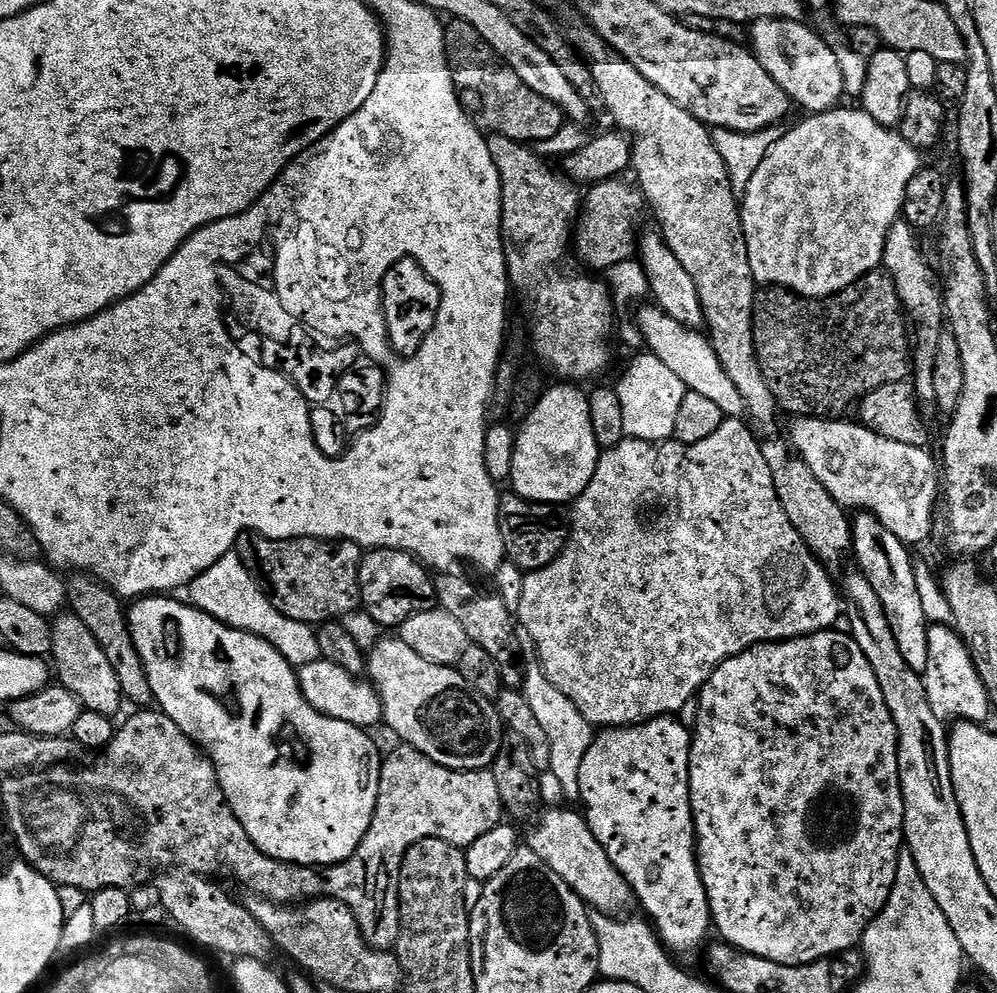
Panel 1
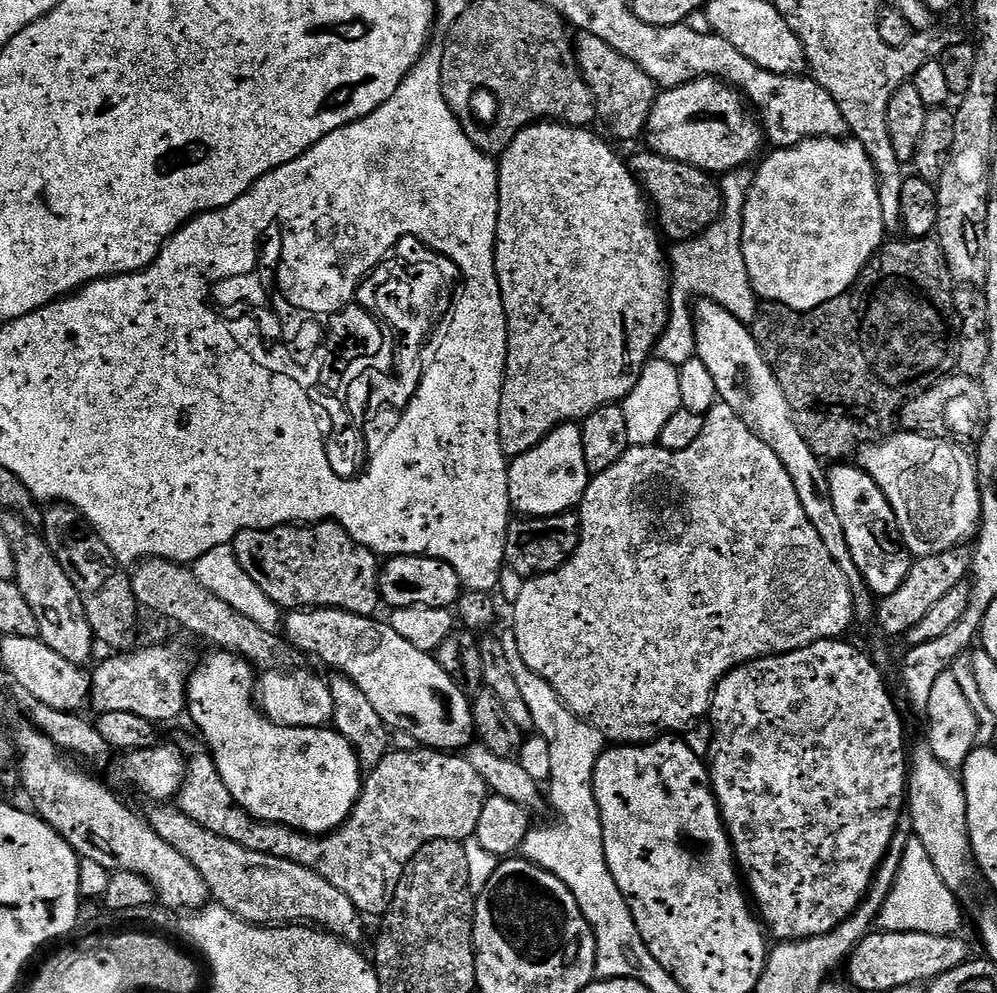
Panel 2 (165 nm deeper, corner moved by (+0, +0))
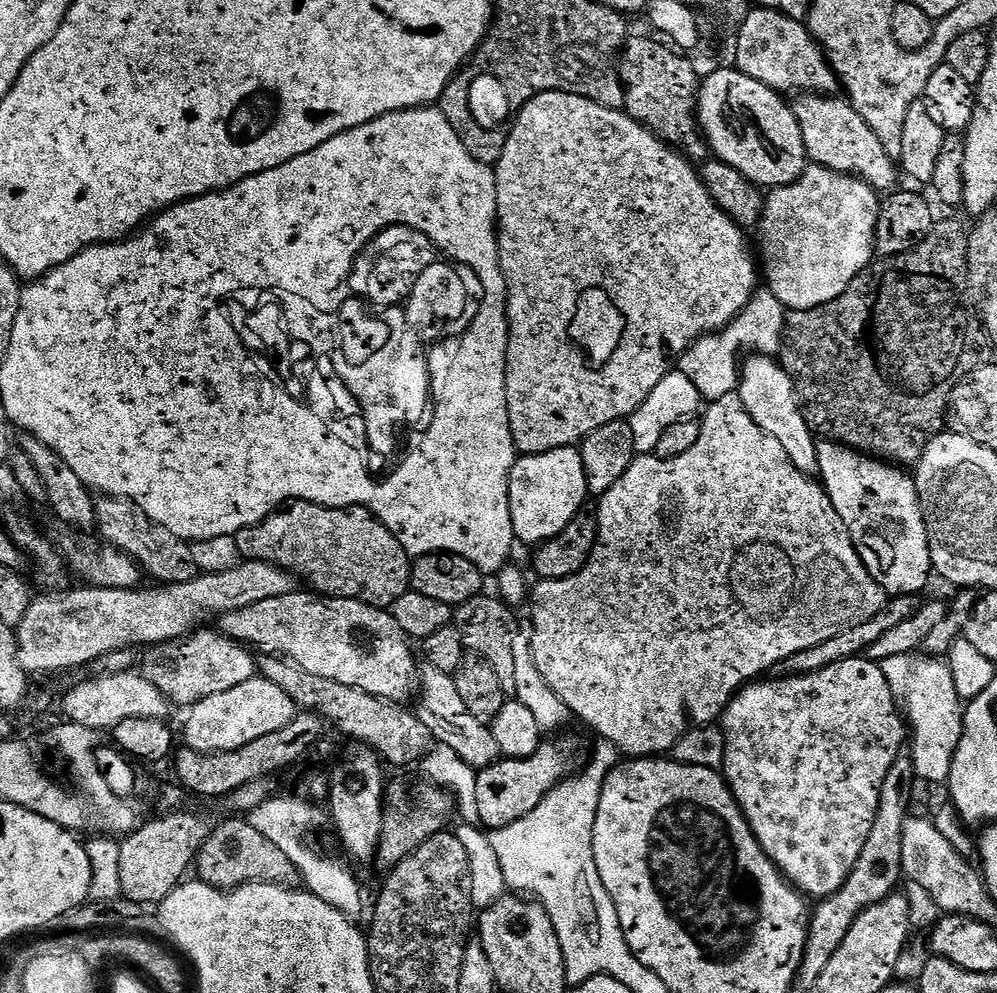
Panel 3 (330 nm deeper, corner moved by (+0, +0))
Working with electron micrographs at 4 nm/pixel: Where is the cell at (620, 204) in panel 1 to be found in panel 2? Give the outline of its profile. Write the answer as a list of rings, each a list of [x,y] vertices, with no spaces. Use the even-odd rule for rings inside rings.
[[[643,151],[633,160],[629,159],[627,166],[632,175],[639,180],[645,197],[654,205],[659,231],[667,239],[669,236],[670,239],[676,240],[672,242],[692,242],[703,236],[705,230],[715,220],[720,219],[724,210],[719,183],[709,173],[686,162],[674,162],[654,151]]]

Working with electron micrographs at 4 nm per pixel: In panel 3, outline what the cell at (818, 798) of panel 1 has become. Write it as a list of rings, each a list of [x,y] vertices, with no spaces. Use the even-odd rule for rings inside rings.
[[[867,658],[843,660],[834,662],[834,666],[826,666],[810,674],[768,679],[772,678],[764,678],[741,688],[724,709],[722,727],[726,738],[726,758],[722,775],[728,781],[728,787],[731,788],[736,801],[740,803],[752,832],[759,838],[760,845],[771,856],[777,868],[805,897],[827,898],[833,896],[844,885],[862,854],[862,846],[866,846],[866,838],[870,838],[870,830],[876,825],[886,776],[890,774],[897,760],[901,759],[903,752],[900,751],[903,748],[905,751],[906,748],[906,720],[898,707],[896,695],[892,693],[890,682],[886,682],[886,674],[882,674],[879,663],[875,660]]]

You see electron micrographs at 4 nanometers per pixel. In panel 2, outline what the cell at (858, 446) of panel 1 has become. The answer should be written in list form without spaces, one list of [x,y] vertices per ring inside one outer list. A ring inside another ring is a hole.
[[[897,431],[887,438],[865,444],[858,453],[859,467],[864,469],[886,494],[898,518],[900,539],[913,557],[933,556],[953,551],[963,540],[971,541],[977,535],[980,517],[980,483],[976,477],[976,461],[969,449],[951,439],[935,440],[932,436],[919,436],[917,432]]]

